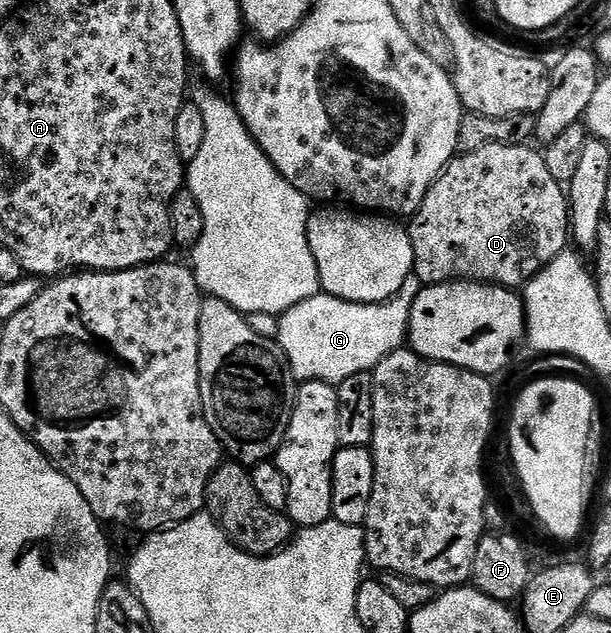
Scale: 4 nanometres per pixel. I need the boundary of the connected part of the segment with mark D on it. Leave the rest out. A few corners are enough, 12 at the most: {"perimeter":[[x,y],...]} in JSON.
{"perimeter":[[532,145],[458,153],[407,229],[426,286],[521,288],[566,253]]}

